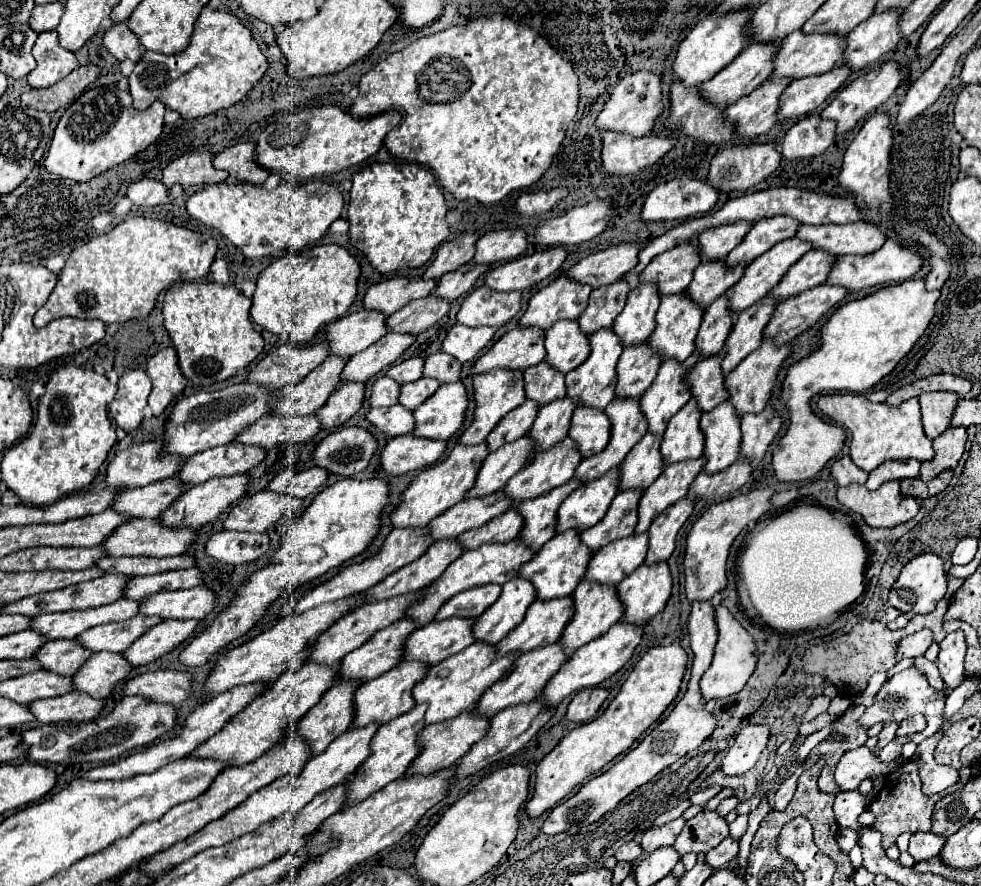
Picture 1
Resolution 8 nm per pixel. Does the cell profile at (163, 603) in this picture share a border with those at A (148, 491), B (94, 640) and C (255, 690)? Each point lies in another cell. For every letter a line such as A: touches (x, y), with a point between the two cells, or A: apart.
A: apart
B: touches (151, 615)
C: apart

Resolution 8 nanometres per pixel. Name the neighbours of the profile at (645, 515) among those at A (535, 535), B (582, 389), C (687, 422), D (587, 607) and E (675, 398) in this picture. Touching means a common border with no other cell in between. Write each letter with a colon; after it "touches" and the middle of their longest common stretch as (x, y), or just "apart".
A: apart
B: apart
C: touches (684, 461)
D: apart
E: apart

